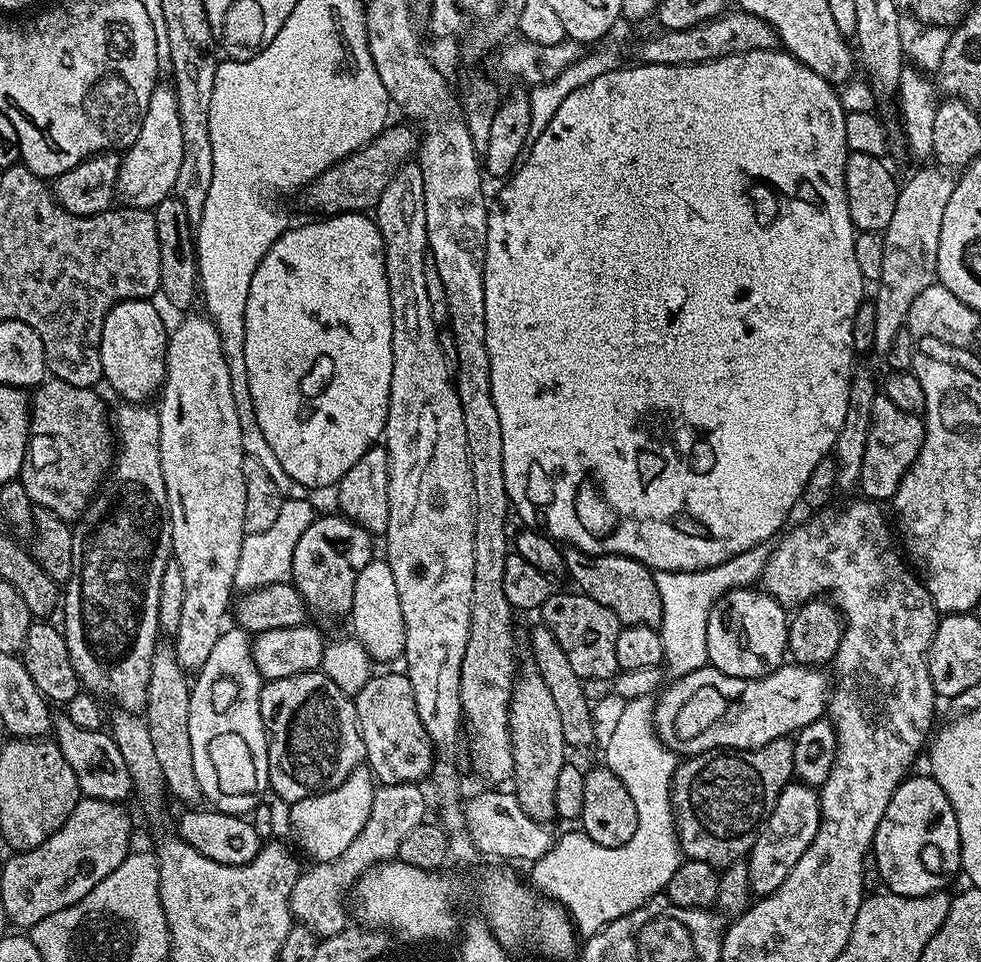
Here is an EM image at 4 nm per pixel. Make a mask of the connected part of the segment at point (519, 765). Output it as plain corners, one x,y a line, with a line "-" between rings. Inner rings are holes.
535,674
521,675
512,687
512,701
508,707
508,729
512,732
514,754
514,795
530,814
530,818
548,822
556,816
554,786
558,783
558,770
566,763
566,745
562,734
562,721
554,706
554,697
546,690
546,682

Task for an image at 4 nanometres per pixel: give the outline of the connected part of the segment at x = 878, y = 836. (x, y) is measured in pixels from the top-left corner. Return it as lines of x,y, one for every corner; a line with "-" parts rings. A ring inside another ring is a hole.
909,775
894,790
890,806
886,806
882,822
878,822
878,830
872,839
870,851
877,856
883,887
893,896
929,896
932,892
947,889
947,884
955,878
956,872
958,876
961,867
958,818
954,818
954,806
950,806
946,790
942,790
942,786
938,786
938,782
931,775

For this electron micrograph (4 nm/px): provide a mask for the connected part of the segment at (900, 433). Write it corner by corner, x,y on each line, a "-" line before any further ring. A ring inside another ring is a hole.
878,394
870,422
870,438
866,438
866,458
862,458
859,491
873,502
885,502
900,491
902,478
912,469
924,441
924,421
906,410
898,410
890,398

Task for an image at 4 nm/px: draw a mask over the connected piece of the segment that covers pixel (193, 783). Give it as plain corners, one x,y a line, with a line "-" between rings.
161,643
152,656
150,682
146,690
146,702
142,715
150,730
154,755
158,758
164,787
184,803
196,806
202,797
198,777
194,775
194,750
190,750
190,676
179,664
171,643

